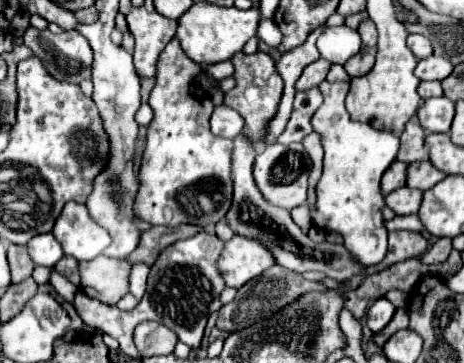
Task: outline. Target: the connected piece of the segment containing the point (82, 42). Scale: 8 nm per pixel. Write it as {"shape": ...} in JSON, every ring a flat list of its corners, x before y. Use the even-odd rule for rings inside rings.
{"shape":[[30,26,24,32,24,44,42,58,54,78,80,84,80,80,90,76,92,50,88,40,76,30,52,34,50,30,36,30]]}

